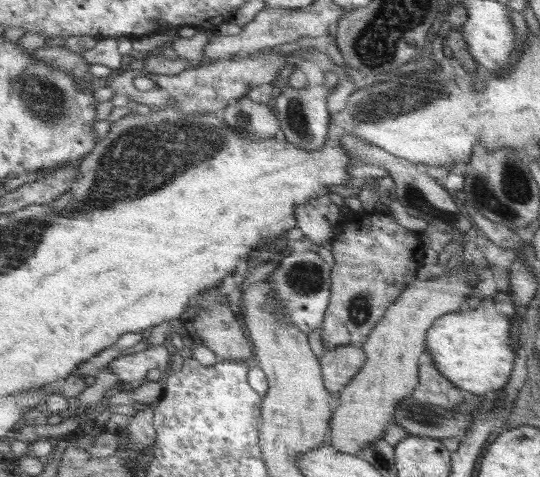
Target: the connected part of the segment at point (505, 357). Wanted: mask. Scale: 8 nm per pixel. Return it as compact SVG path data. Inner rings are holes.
M489 297L478 308L447 313L429 329L425 341L425 359L434 361L437 369L465 395L490 395L504 389L514 369L517 349L513 349L512 318L508 321L494 309Z

